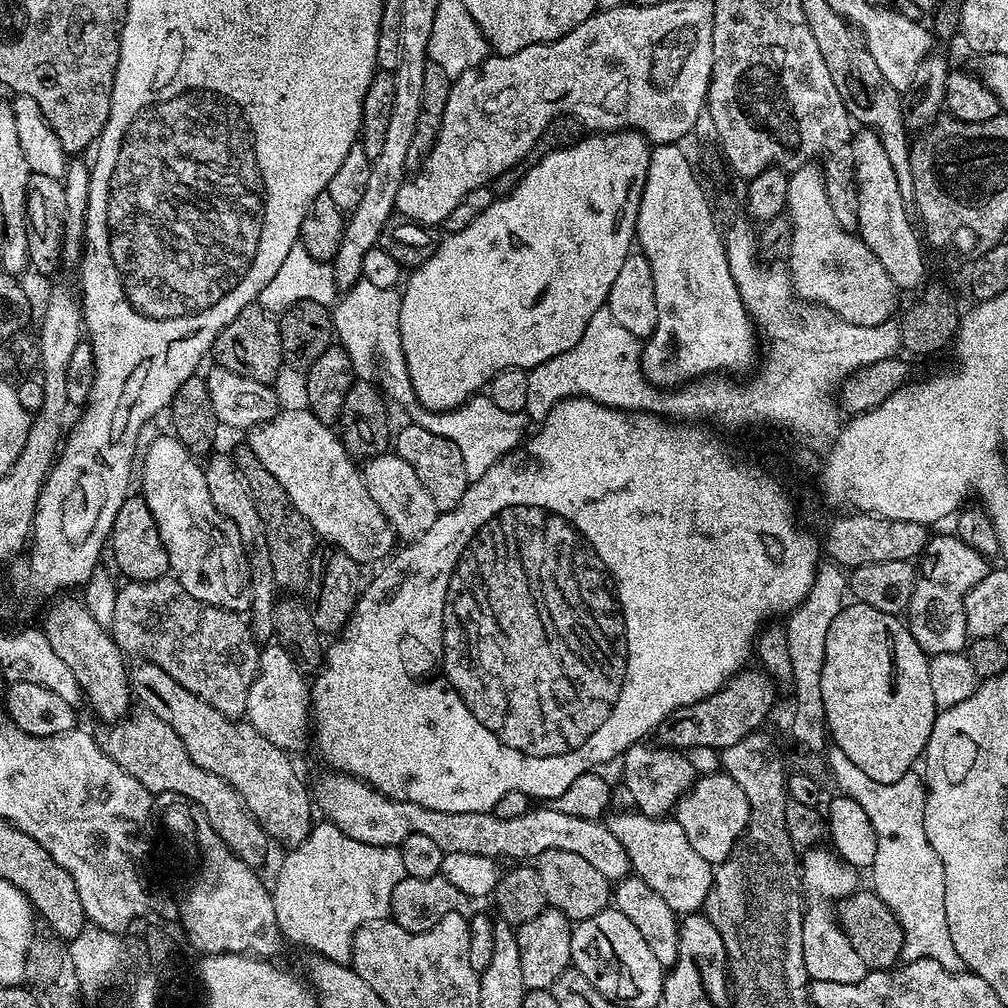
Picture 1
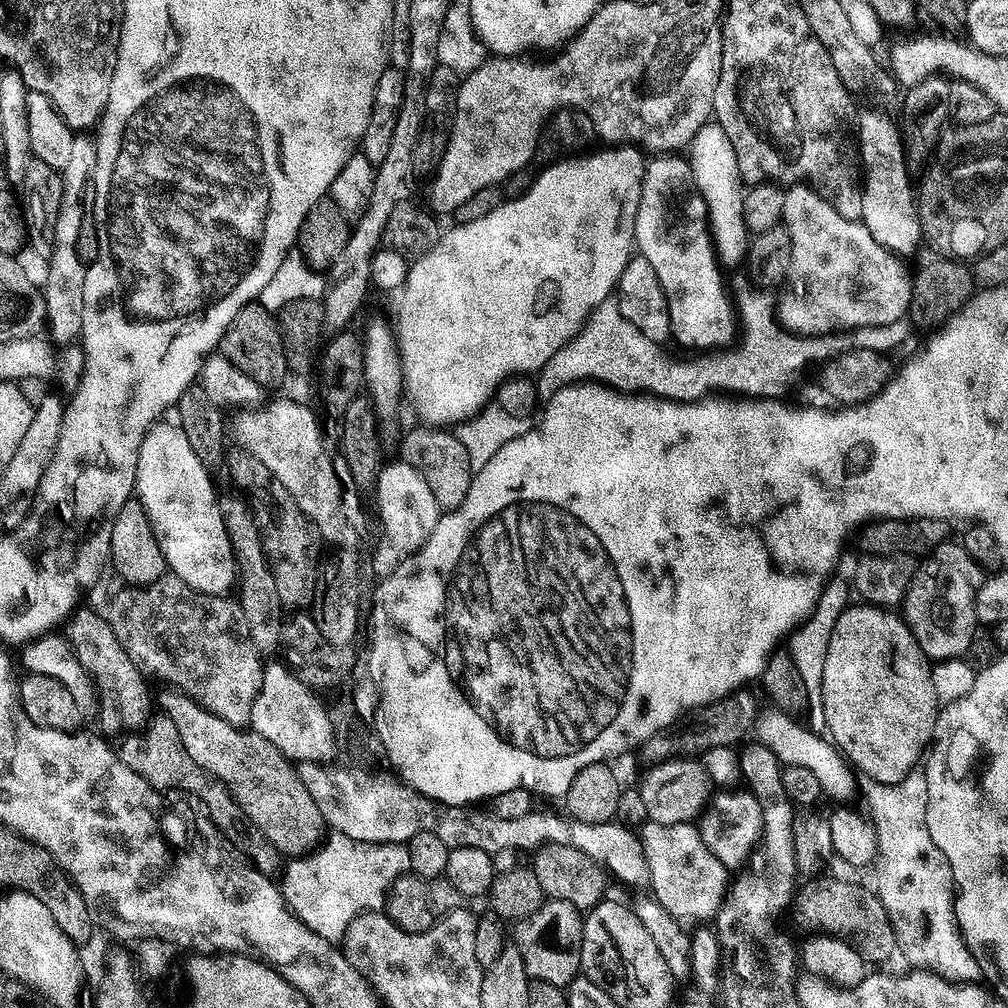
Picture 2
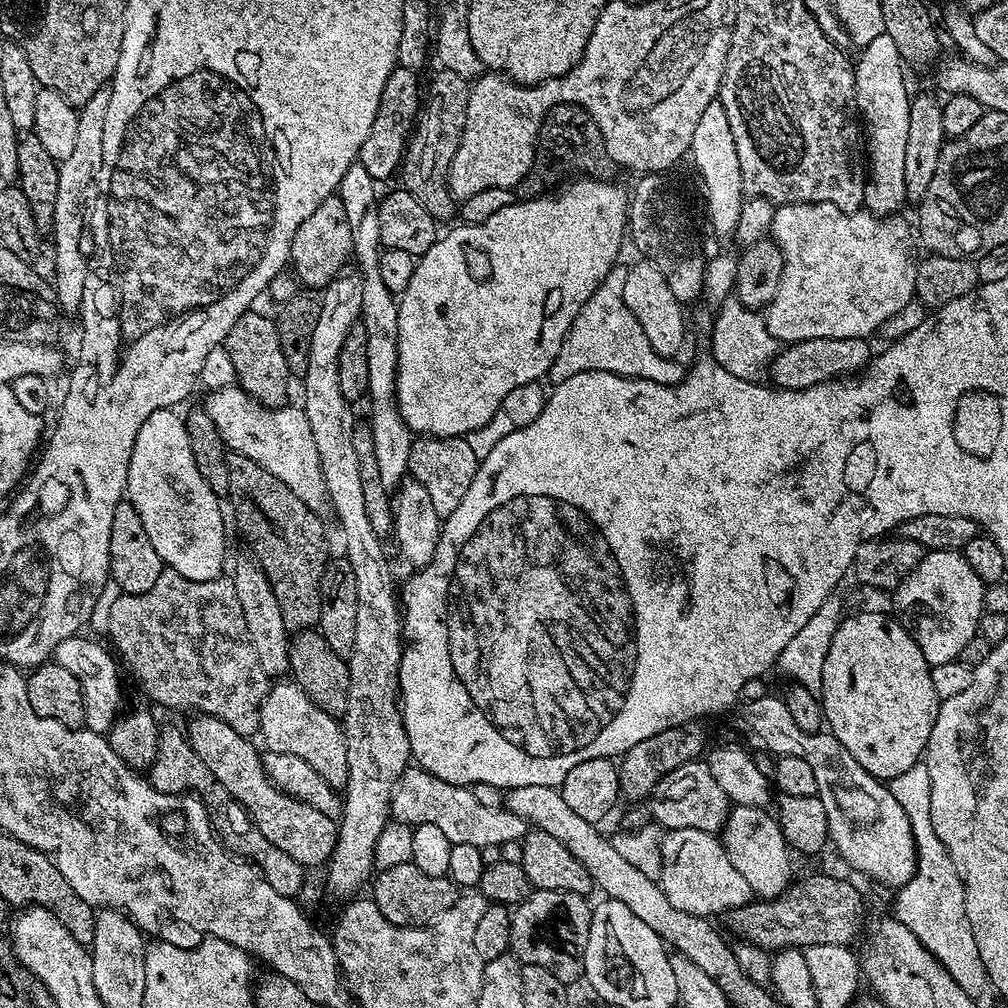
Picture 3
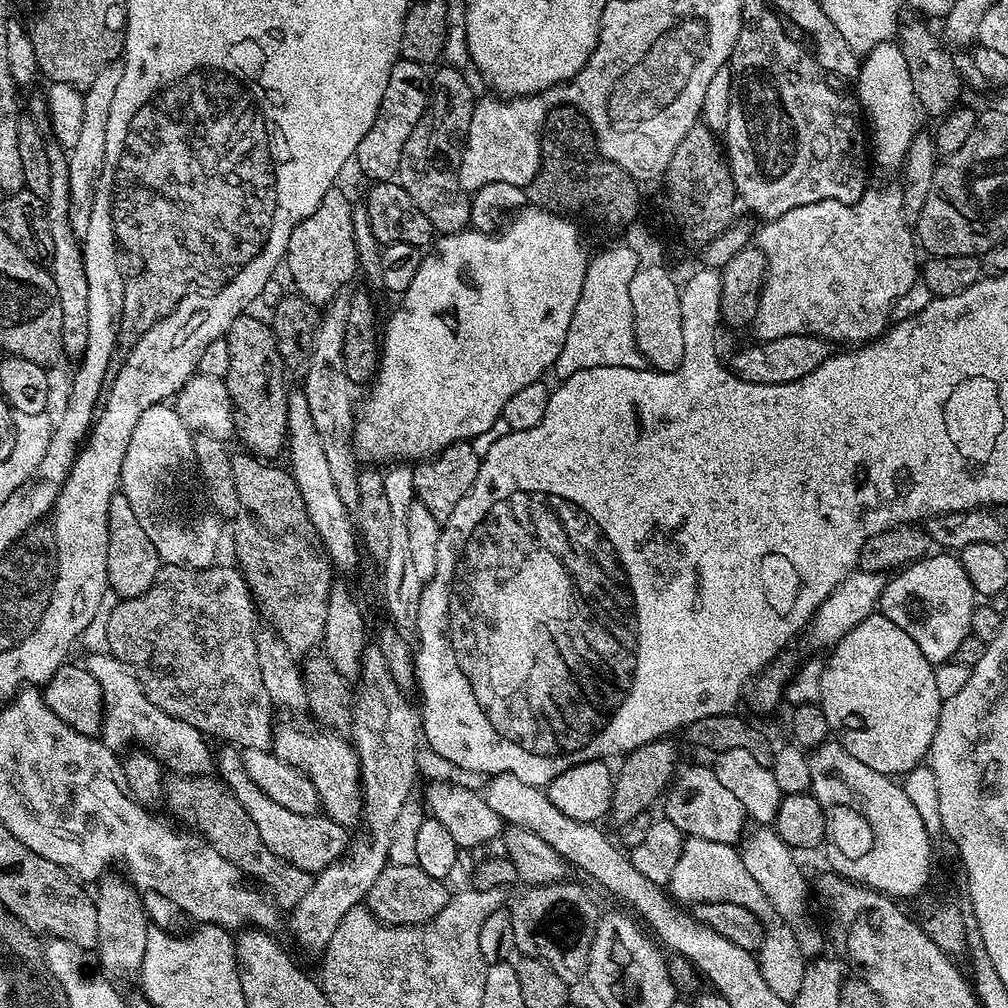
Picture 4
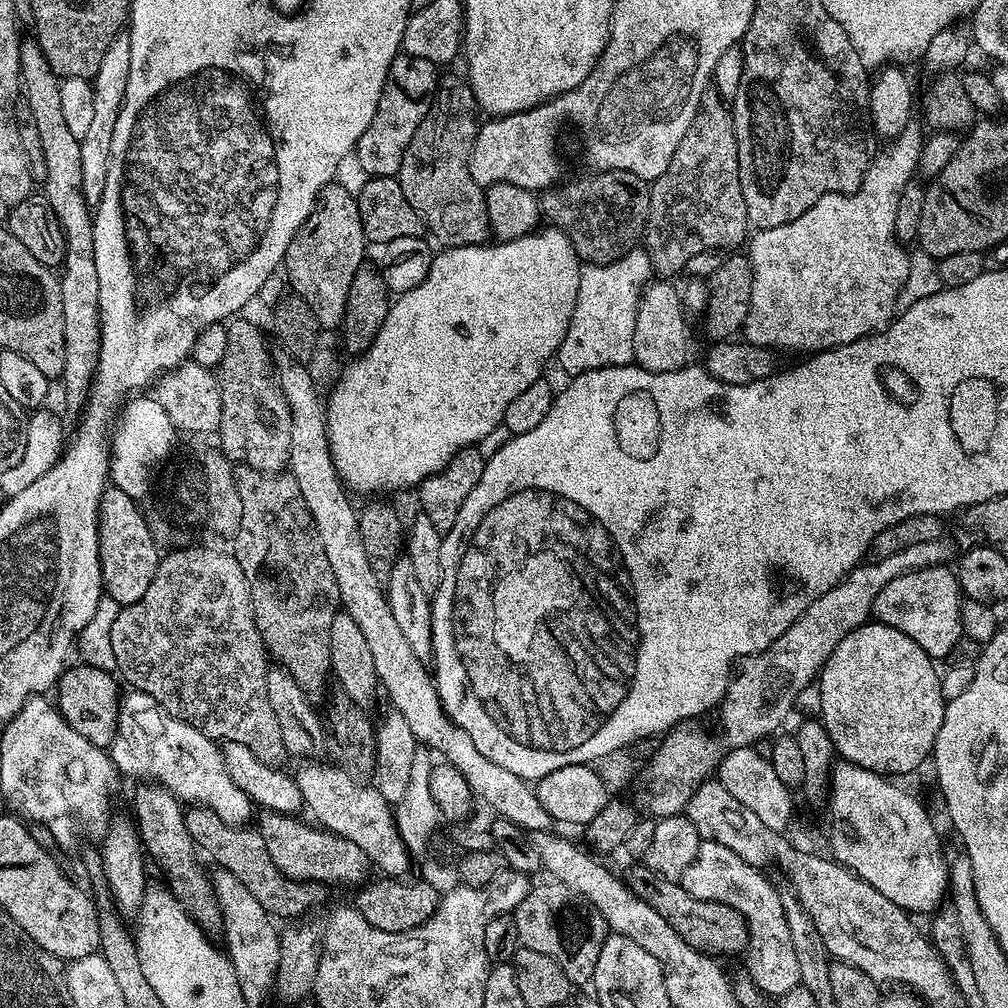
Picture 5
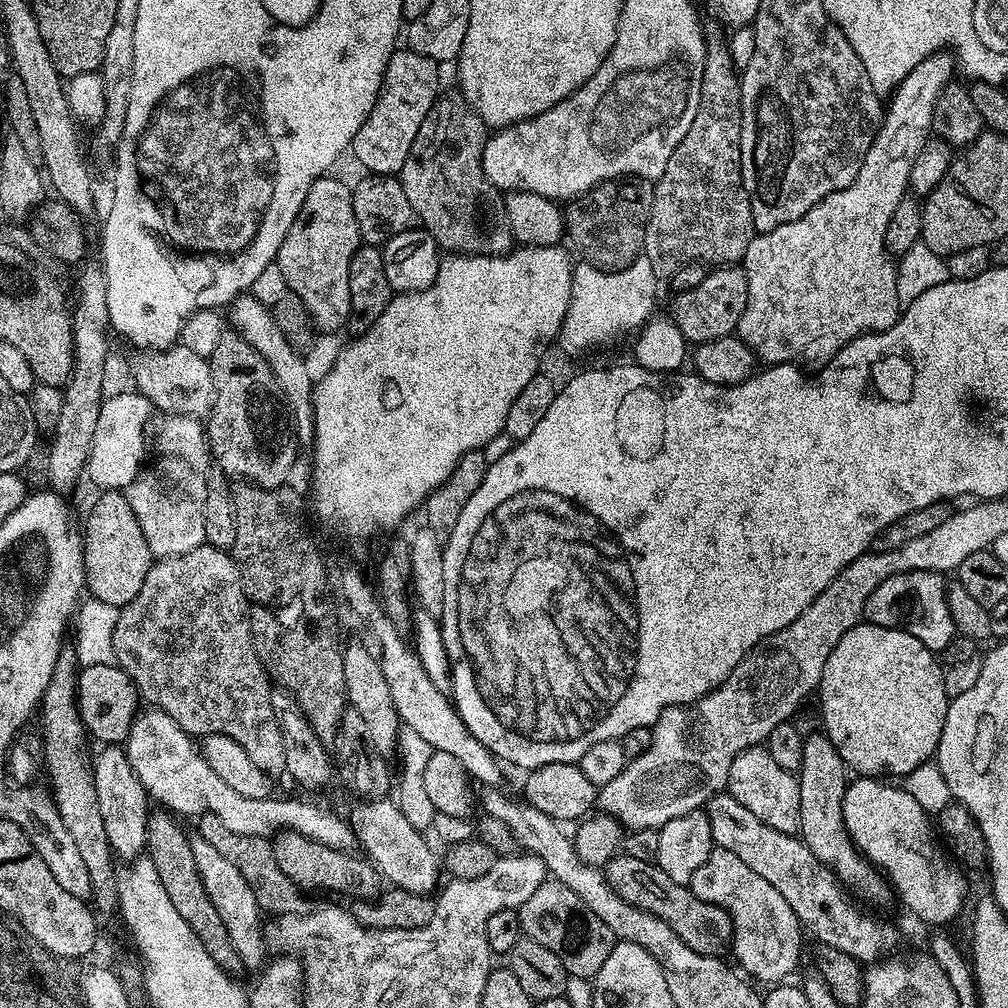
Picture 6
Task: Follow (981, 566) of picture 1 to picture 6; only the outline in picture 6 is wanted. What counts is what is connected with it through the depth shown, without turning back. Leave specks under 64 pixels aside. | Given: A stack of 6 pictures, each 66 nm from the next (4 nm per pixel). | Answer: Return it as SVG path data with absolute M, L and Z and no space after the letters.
M899 572L886 578L886 582L882 582L882 586L875 588L874 594L866 598L863 619L869 624L902 628L905 632L914 634L914 638L918 638L922 646L937 654L957 635L954 618L950 618L946 580L938 572Z

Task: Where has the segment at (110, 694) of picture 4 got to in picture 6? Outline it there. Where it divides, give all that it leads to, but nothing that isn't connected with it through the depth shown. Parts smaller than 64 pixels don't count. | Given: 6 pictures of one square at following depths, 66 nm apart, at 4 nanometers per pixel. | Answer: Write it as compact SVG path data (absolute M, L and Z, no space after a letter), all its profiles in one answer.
M148 706L132 721L128 739L122 747L128 753L128 761L142 786L153 801L161 800L163 807L177 817L199 818L205 812L214 814L228 832L239 836L275 837L278 832L297 832L308 840L322 842L331 848L352 850L358 841L352 825L343 815L335 816L308 800L276 800L277 798L245 798L214 772L214 766L206 762L201 745L170 714L161 708Z

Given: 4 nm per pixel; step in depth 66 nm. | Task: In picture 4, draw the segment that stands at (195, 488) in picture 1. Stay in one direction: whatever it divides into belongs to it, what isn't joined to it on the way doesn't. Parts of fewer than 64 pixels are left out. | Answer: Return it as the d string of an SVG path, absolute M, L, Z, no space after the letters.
M171 403L155 404L150 406L138 418L138 426L134 426L134 434L130 434L130 442L126 446L126 456L122 458L120 470L119 491L130 501L142 530L154 542L154 550L158 550L164 564L173 564L183 568L211 568L217 563L216 551L220 548L221 517L211 510L205 512L184 512L182 505L176 501L176 492L172 487L176 484L176 475L184 464L184 456L191 453L193 433L178 418L175 407Z

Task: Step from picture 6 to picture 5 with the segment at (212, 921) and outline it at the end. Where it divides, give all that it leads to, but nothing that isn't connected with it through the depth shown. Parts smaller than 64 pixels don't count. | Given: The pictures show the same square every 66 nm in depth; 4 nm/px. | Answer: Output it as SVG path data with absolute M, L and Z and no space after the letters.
M140 782L135 785L136 793L132 796L132 812L136 815L138 835L142 848L149 857L154 856L162 871L168 875L167 885L184 907L188 916L209 938L216 938L223 933L224 919L222 910L216 903L216 891L212 887L209 873L204 873L202 865L196 861L198 849L186 830L185 809L170 790L160 784Z

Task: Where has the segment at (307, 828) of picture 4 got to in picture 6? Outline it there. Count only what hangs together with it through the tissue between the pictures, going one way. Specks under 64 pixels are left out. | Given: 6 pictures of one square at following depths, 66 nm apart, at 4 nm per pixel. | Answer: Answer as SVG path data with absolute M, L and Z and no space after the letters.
M278 832L270 844L272 857L286 874L289 885L300 888L325 888L328 892L341 892L347 898L358 900L373 899L381 891L382 877L367 859L359 860L352 850L331 848L322 842L308 840L297 832Z

